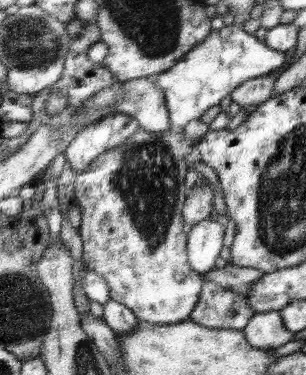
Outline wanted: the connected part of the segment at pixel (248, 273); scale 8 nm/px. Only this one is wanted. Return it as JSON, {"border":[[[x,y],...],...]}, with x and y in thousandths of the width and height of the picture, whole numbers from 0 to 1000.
{"border":[[[742,701],[732,715],[703,712],[657,736],[663,749],[693,749],[693,755],[706,755],[706,760],[719,760],[719,765],[748,776],[765,776],[784,789],[810,789],[810,773],[824,773],[824,763],[863,736],[863,725],[846,717]]]}

